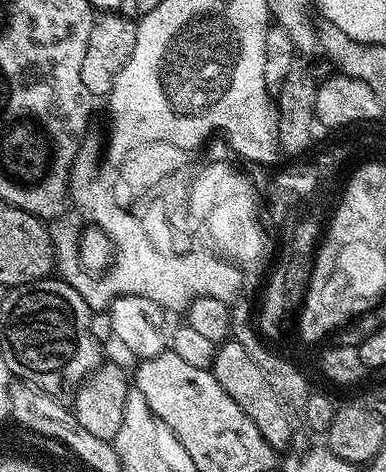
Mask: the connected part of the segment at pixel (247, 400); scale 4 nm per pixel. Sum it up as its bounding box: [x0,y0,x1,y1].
[210,339,290,451]

